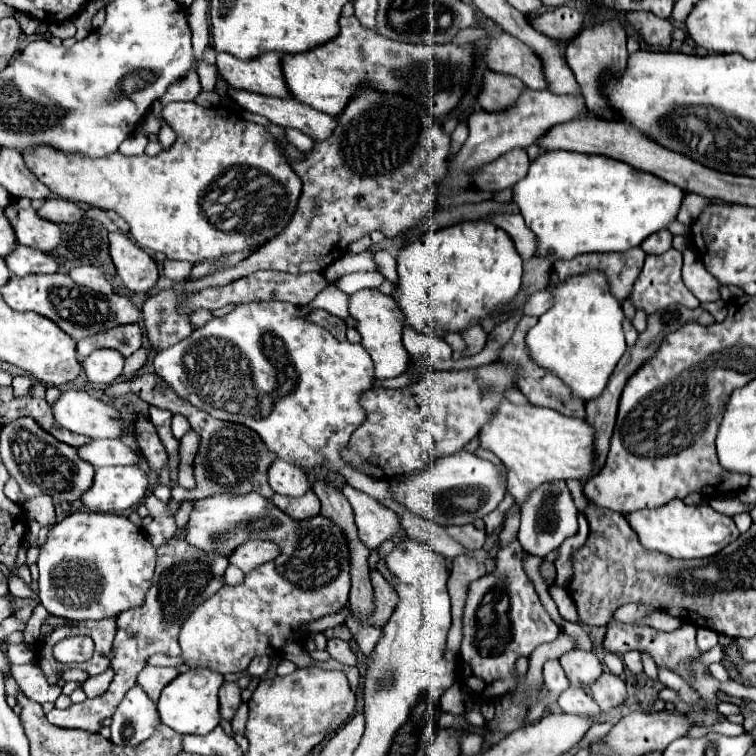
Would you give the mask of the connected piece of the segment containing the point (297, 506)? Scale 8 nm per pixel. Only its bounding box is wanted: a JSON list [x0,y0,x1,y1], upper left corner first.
[271,489,321,519]

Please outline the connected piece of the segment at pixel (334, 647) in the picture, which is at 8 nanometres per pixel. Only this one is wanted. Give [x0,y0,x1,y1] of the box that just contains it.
[327,637,357,665]

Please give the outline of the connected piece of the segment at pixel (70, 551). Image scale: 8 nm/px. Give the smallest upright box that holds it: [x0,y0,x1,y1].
[37,511,155,619]

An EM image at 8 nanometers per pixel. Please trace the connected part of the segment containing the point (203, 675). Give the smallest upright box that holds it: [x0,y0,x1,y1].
[159,667,223,735]

